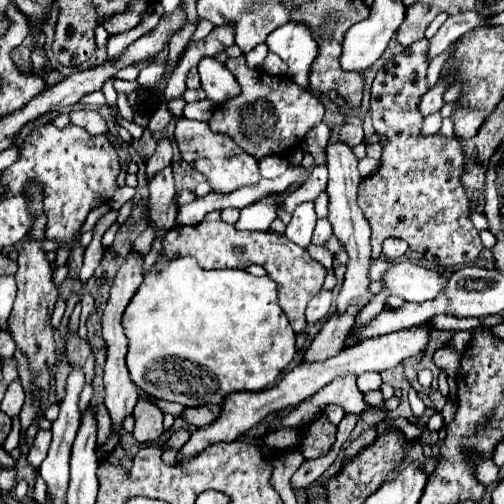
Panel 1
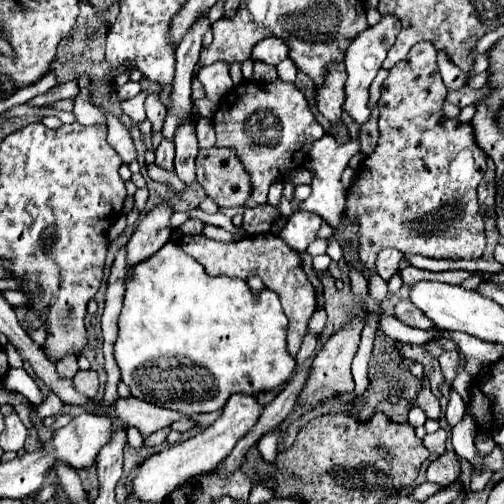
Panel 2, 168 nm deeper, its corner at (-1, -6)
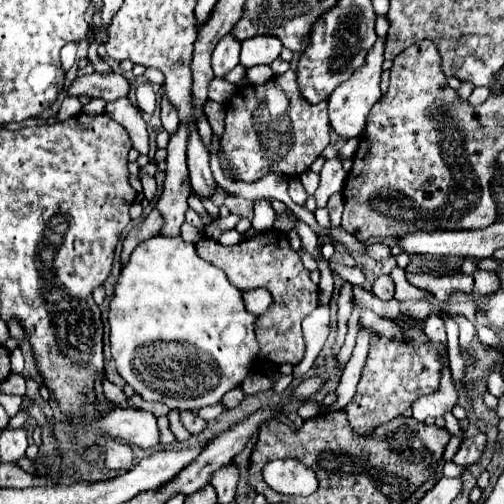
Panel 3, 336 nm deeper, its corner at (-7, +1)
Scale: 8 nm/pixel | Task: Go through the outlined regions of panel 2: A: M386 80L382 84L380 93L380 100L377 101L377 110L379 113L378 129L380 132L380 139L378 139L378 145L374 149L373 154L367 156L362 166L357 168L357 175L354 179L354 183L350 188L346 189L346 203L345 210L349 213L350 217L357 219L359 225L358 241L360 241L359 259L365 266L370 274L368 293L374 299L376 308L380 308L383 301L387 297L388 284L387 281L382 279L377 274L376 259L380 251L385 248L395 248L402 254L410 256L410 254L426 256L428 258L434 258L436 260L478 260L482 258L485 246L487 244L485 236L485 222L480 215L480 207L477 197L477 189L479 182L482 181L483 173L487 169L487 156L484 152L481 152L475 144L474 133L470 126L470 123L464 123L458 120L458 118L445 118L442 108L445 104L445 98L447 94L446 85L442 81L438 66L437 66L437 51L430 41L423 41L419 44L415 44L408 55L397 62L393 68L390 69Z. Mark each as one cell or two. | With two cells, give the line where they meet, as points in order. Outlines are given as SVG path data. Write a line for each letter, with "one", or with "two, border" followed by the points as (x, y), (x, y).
A: one

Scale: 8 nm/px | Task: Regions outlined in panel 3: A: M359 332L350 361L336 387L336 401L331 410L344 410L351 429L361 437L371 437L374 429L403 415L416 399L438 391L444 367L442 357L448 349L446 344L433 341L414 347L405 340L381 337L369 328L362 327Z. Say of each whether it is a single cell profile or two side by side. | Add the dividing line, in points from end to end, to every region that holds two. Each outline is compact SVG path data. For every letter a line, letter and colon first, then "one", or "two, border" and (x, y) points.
A: two, border (372, 331), (369, 334), (367, 354), (361, 368), (356, 390), (344, 409)

